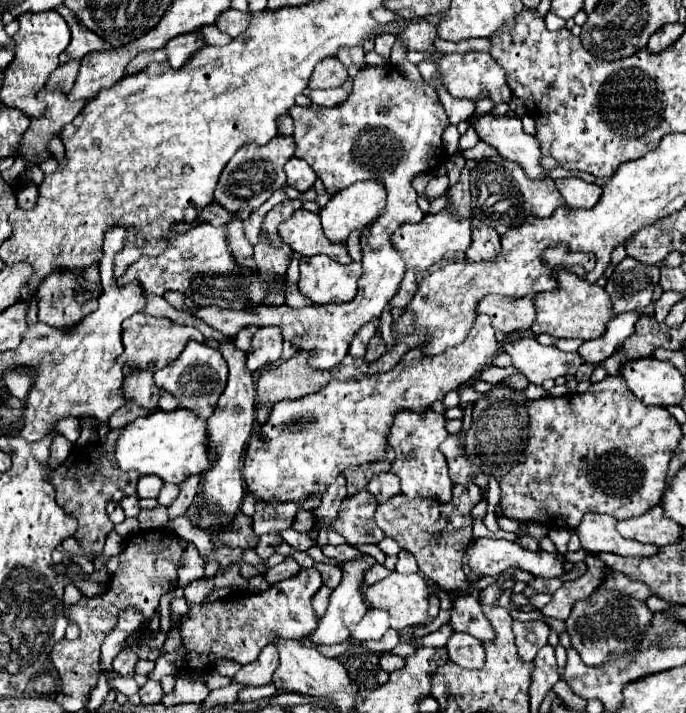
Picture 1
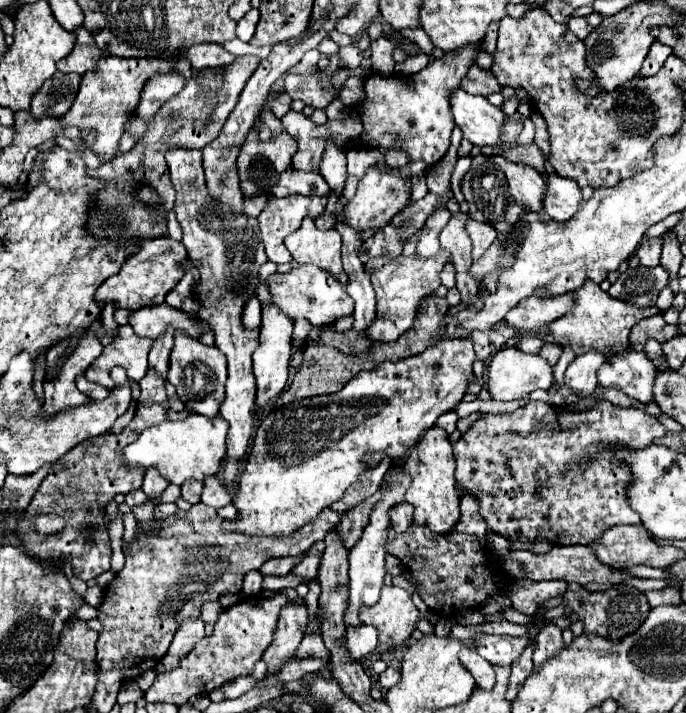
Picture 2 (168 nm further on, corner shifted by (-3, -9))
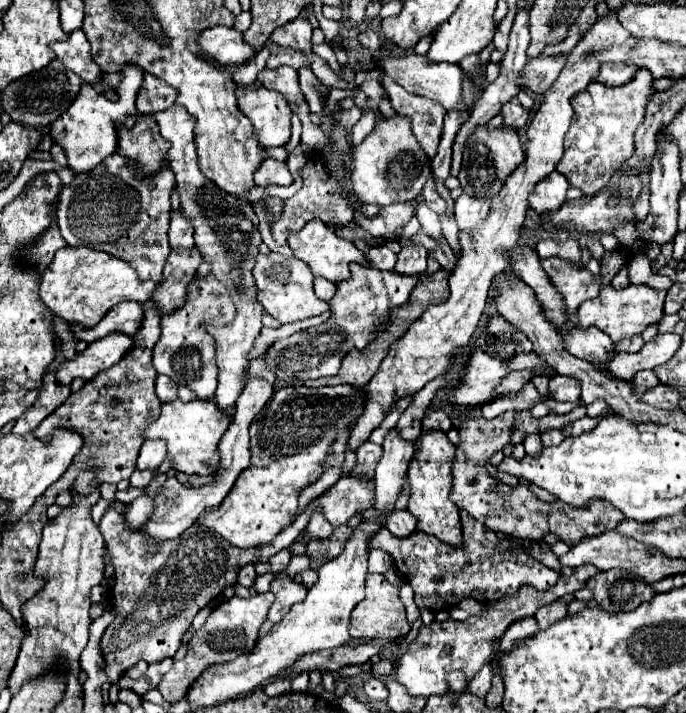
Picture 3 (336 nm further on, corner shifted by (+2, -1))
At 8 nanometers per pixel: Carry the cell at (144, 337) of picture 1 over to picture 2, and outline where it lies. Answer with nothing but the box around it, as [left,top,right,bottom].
[84,326,152,388]

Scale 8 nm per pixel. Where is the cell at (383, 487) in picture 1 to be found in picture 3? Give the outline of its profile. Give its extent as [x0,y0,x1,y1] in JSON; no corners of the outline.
[385,510,417,538]

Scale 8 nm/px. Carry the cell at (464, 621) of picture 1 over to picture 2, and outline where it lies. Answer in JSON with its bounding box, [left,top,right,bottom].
[474,634,528,666]

